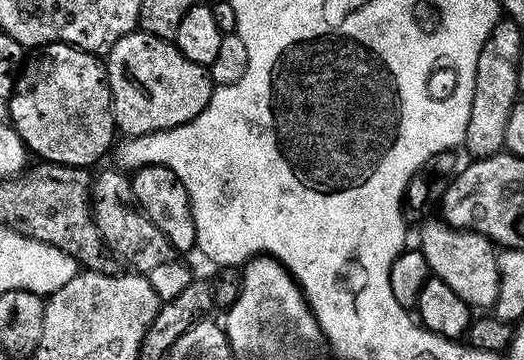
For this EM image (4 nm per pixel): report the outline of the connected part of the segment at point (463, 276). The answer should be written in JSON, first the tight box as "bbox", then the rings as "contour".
{"bbox":[420,221,500,309],"contour":[[[444,221],[426,223],[422,227],[422,244],[420,250],[428,261],[431,276],[442,279],[444,285],[456,293],[471,309],[478,307],[493,308],[500,293],[500,273],[495,244],[484,235],[474,231],[463,231],[449,227]]]}

